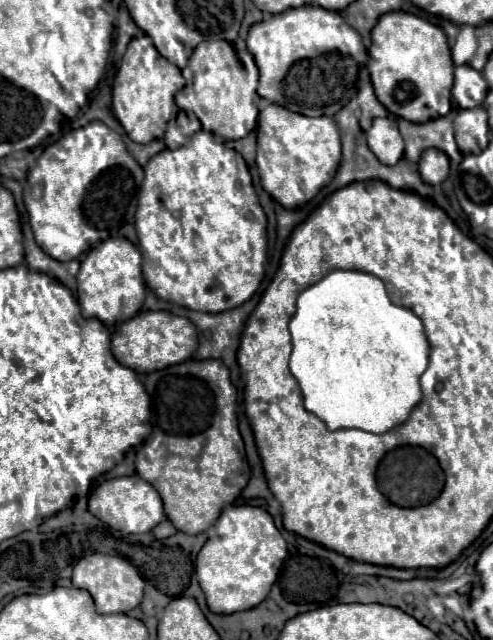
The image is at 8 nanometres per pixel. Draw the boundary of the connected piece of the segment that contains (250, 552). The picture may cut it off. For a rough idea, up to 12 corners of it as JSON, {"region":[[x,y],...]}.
{"region":[[229,505],[197,555],[213,613],[259,605],[287,543],[263,507]]}

